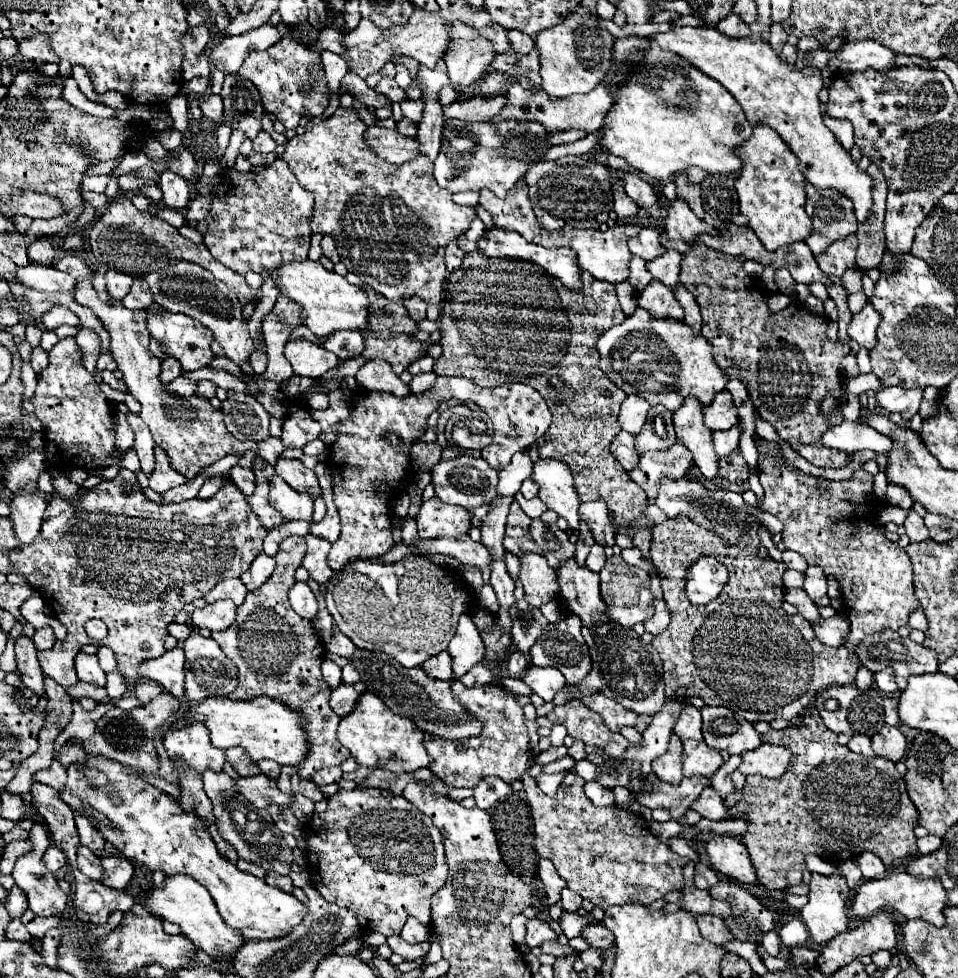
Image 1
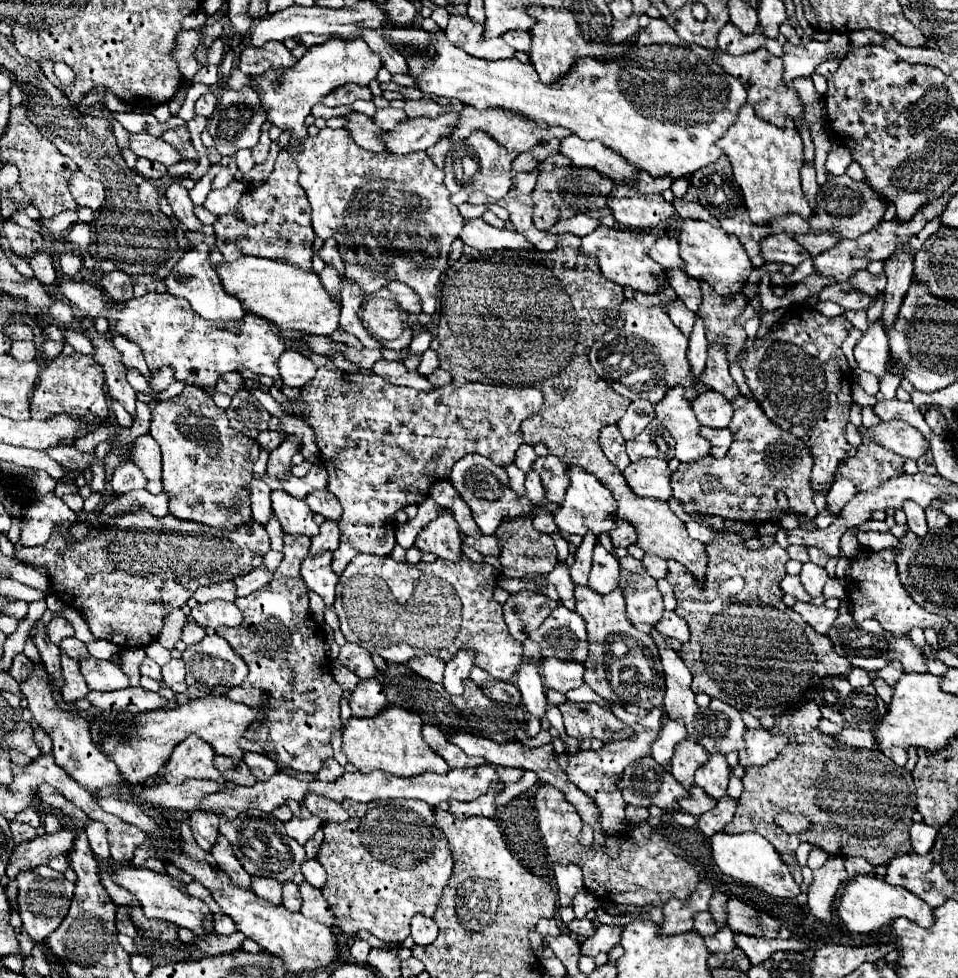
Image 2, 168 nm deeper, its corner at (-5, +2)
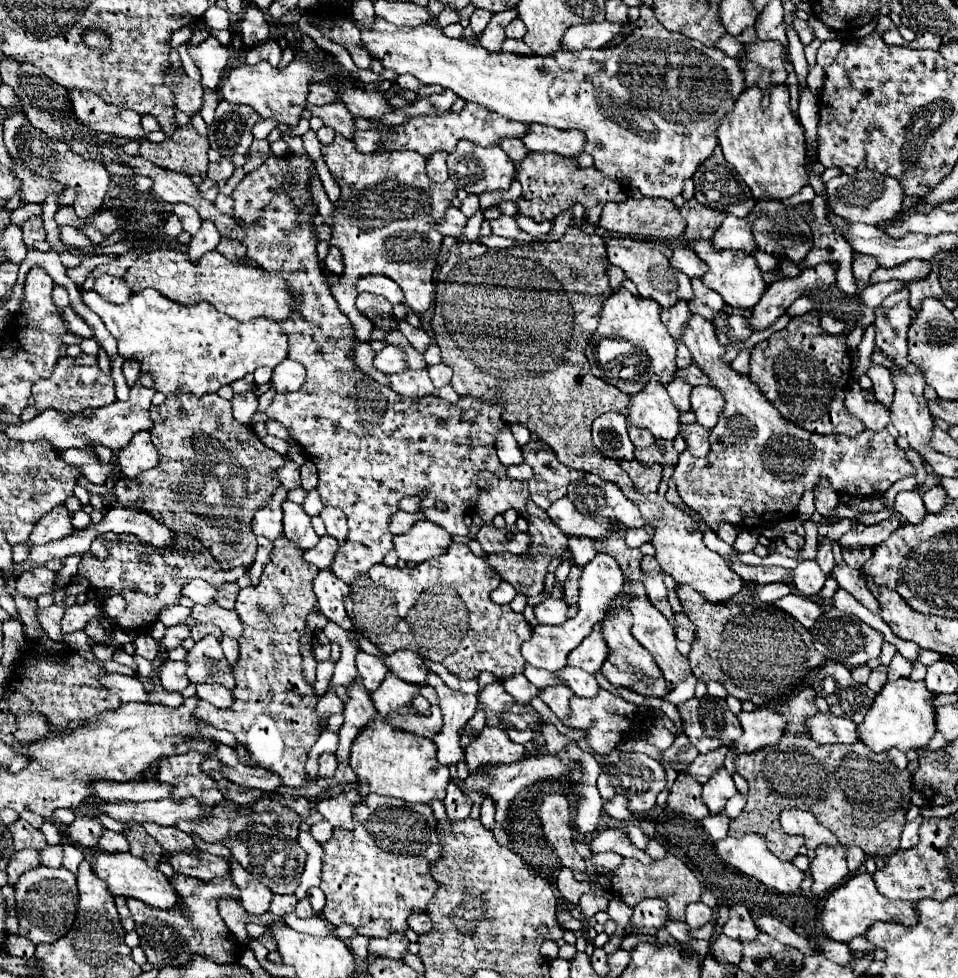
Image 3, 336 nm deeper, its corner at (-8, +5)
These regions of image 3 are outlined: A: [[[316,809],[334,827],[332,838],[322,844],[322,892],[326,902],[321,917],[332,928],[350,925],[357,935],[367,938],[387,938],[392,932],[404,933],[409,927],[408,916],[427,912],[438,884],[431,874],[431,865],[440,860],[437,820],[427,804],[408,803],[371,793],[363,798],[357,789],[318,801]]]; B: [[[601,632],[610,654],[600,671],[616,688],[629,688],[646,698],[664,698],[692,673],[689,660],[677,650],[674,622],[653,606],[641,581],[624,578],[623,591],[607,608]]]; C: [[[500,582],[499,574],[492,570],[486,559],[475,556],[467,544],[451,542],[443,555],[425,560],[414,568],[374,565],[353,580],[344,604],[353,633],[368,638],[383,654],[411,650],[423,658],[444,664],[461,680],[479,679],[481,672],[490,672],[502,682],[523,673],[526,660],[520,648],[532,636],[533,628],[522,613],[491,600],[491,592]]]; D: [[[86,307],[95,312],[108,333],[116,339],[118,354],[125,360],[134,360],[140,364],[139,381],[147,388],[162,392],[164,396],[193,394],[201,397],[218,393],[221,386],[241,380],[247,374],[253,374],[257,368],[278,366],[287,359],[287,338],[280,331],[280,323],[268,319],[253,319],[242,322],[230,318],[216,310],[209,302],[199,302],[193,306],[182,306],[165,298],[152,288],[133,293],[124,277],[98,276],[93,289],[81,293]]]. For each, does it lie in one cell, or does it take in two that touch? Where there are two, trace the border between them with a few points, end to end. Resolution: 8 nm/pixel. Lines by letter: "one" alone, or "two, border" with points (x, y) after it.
A: two, border (363, 798), (352, 809), (353, 827), (350, 830), (334, 827)
B: two, border (607, 613), (617, 608), (628, 611), (632, 619), (631, 635), (651, 655), (671, 688)
C: one
D: two, border (92, 289), (103, 299), (118, 304), (126, 301), (133, 293)

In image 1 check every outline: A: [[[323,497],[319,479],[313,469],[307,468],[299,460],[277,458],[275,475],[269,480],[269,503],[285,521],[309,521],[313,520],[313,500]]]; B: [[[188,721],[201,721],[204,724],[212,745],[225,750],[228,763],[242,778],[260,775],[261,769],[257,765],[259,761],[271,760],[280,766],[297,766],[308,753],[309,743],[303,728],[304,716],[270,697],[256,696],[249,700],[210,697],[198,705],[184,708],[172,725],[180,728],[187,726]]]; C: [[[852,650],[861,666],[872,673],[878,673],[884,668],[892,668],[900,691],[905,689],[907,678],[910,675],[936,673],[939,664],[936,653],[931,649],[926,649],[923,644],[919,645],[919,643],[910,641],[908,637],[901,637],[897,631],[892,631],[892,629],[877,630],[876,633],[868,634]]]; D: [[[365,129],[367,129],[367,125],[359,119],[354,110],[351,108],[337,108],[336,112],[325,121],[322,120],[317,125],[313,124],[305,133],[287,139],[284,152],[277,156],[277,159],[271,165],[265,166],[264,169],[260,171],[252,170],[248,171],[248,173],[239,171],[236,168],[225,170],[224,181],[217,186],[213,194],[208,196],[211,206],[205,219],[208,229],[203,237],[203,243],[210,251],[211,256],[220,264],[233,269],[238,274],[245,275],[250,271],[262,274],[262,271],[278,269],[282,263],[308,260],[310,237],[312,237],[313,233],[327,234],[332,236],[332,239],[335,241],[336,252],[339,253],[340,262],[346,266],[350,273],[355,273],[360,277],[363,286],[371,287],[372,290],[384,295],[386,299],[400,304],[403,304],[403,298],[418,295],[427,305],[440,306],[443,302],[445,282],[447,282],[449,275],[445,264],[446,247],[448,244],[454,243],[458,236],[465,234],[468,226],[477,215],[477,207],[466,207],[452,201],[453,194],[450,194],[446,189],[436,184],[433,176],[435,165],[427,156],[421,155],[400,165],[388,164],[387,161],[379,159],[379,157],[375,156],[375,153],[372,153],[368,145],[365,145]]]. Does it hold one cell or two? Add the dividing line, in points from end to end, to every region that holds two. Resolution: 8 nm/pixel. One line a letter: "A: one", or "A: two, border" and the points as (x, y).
A: two, border (275, 474), (281, 477), (294, 490), (309, 495), (313, 499)
B: two, border (225, 750), (228, 747), (240, 747), (256, 763)
C: one
D: two, border (280, 156), (295, 179), (312, 193), (311, 216), (308, 222), (312, 234)

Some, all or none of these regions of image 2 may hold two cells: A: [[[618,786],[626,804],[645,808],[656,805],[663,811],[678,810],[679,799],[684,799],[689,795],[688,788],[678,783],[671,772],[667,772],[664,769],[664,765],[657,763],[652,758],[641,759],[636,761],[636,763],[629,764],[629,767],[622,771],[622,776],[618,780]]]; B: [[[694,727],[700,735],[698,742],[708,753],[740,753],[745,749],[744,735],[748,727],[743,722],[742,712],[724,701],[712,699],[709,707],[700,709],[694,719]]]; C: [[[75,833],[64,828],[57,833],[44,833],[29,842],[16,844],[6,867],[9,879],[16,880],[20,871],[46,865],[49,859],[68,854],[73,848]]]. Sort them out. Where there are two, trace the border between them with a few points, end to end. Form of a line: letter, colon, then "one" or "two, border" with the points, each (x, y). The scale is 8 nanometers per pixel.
A: one
B: one
C: one

